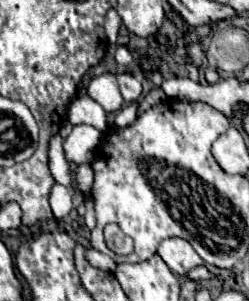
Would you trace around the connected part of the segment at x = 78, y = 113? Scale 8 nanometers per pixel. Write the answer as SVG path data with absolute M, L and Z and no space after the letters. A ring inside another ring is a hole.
M82 94L80 98L76 98L76 102L72 102L72 106L68 106L68 122L74 124L74 120L78 120L82 124L90 124L96 130L100 130L102 134L106 134L110 130L106 110L98 102L92 102L92 98L88 98L88 94Z

